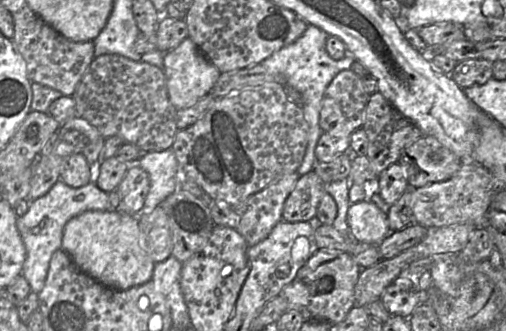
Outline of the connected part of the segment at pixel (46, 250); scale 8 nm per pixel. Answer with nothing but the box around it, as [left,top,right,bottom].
[17,180,109,294]

